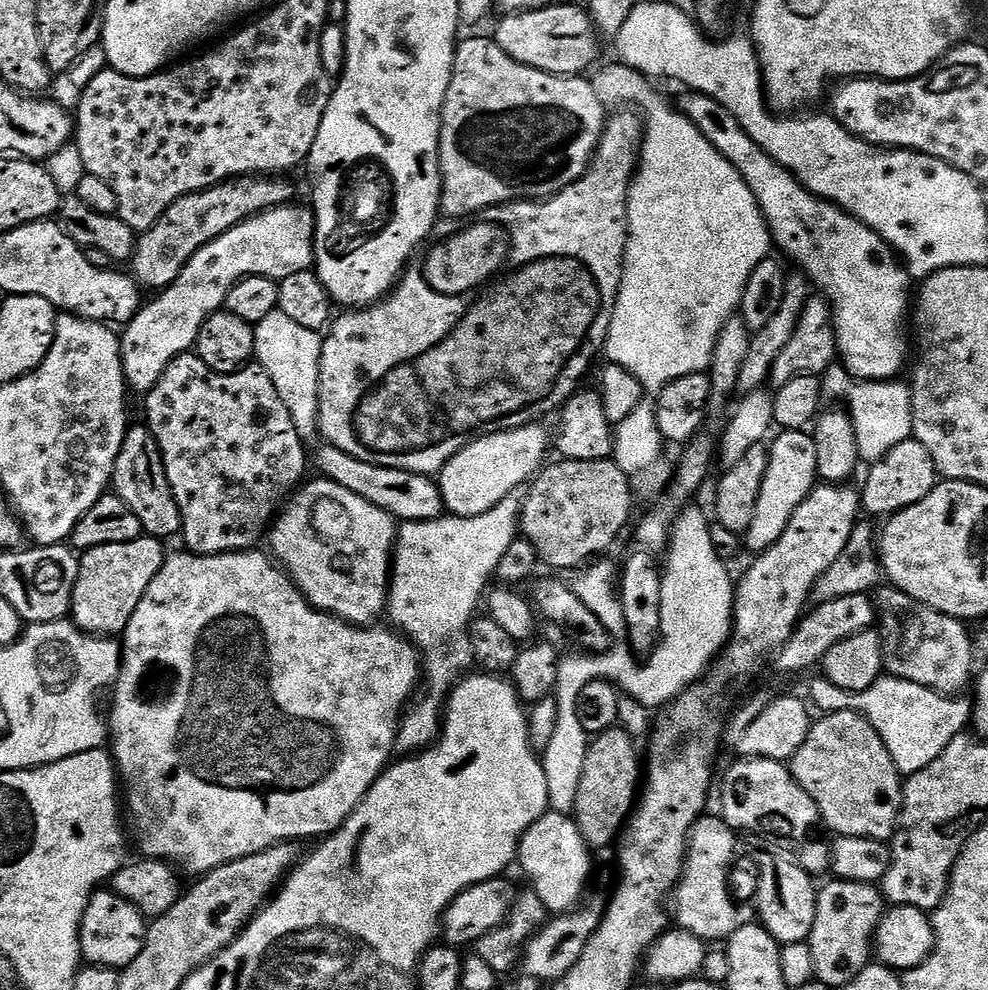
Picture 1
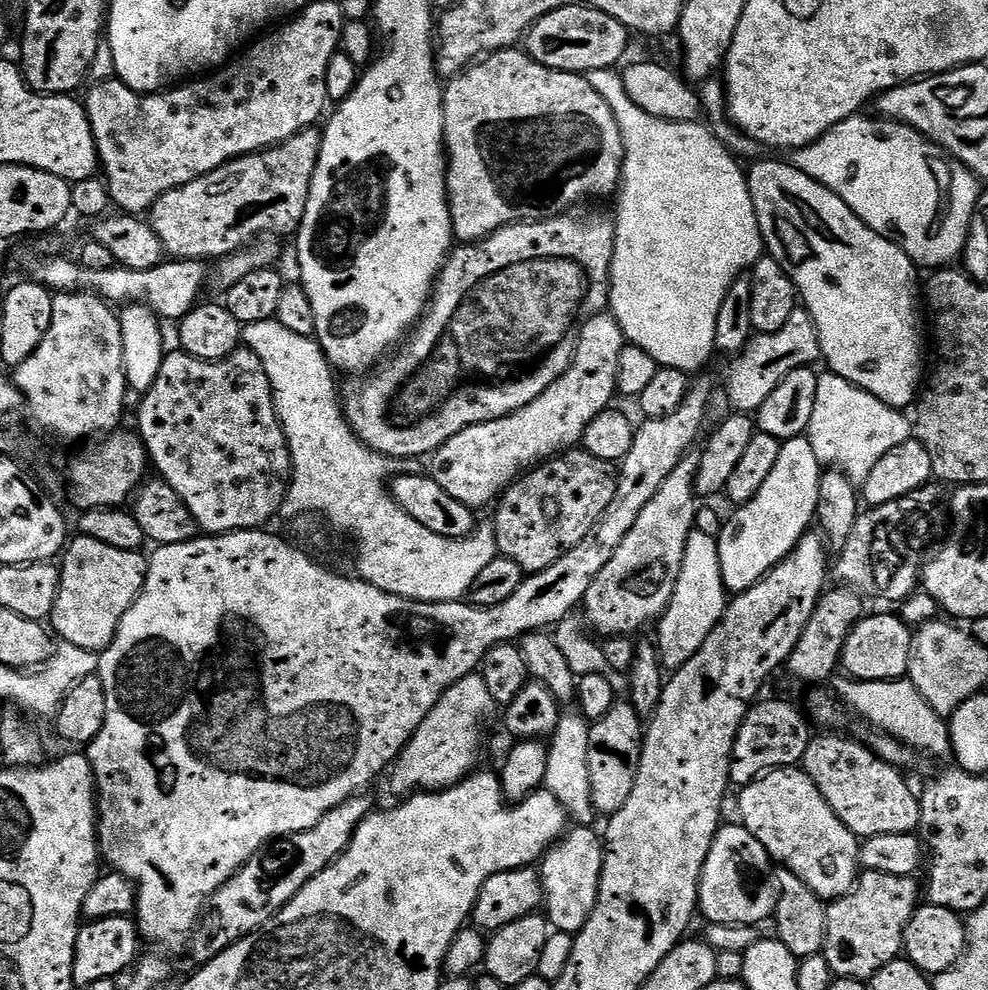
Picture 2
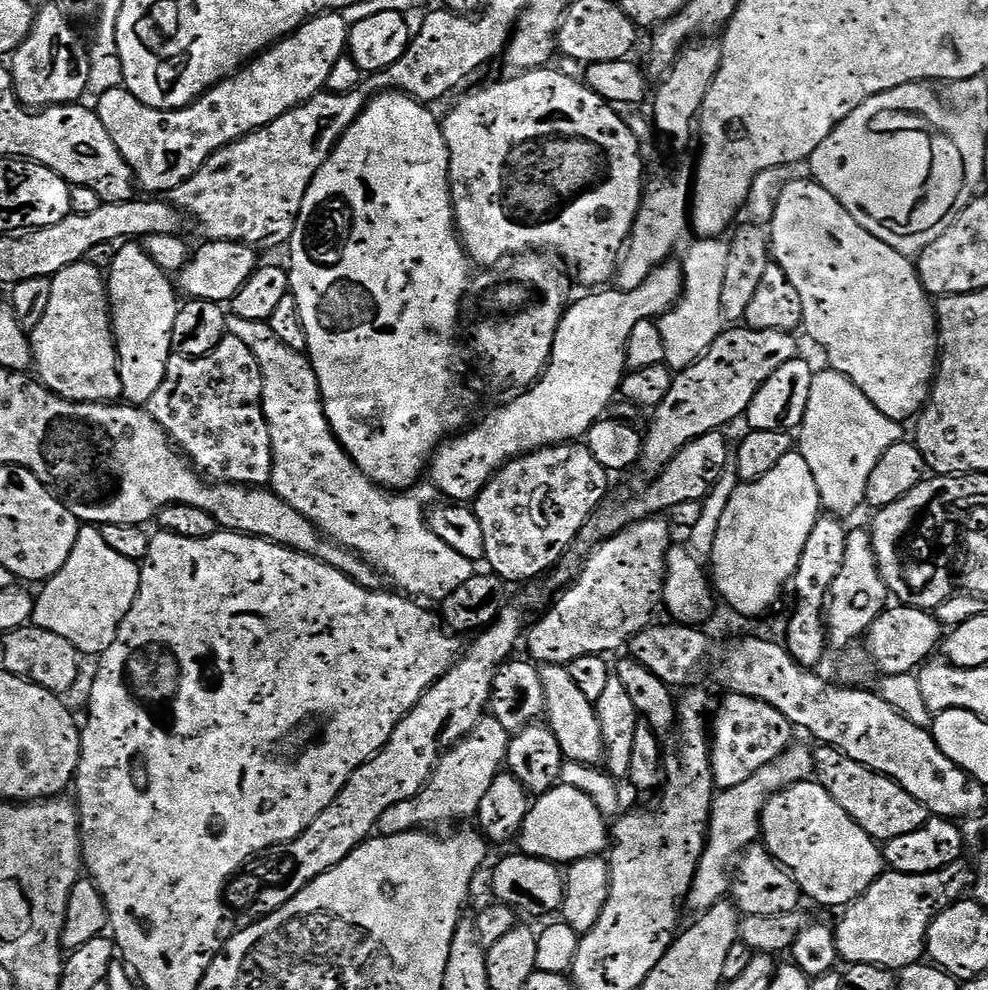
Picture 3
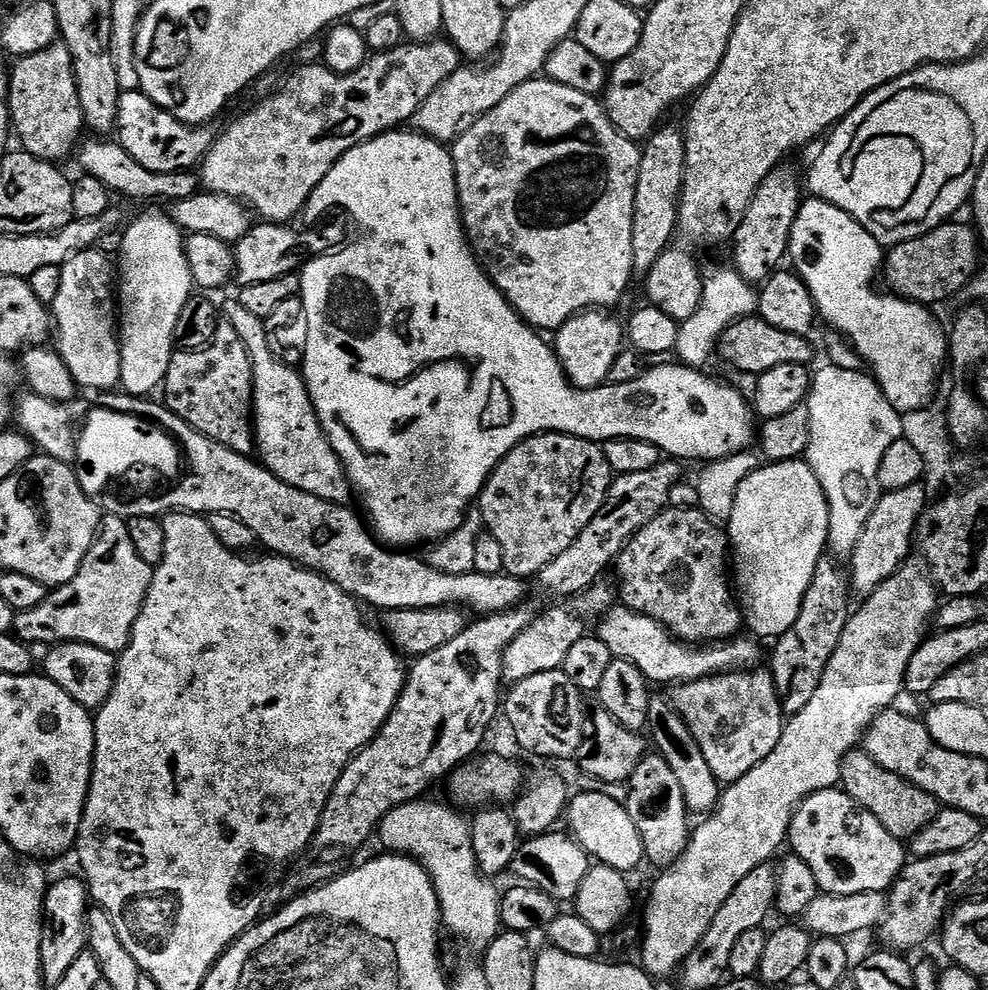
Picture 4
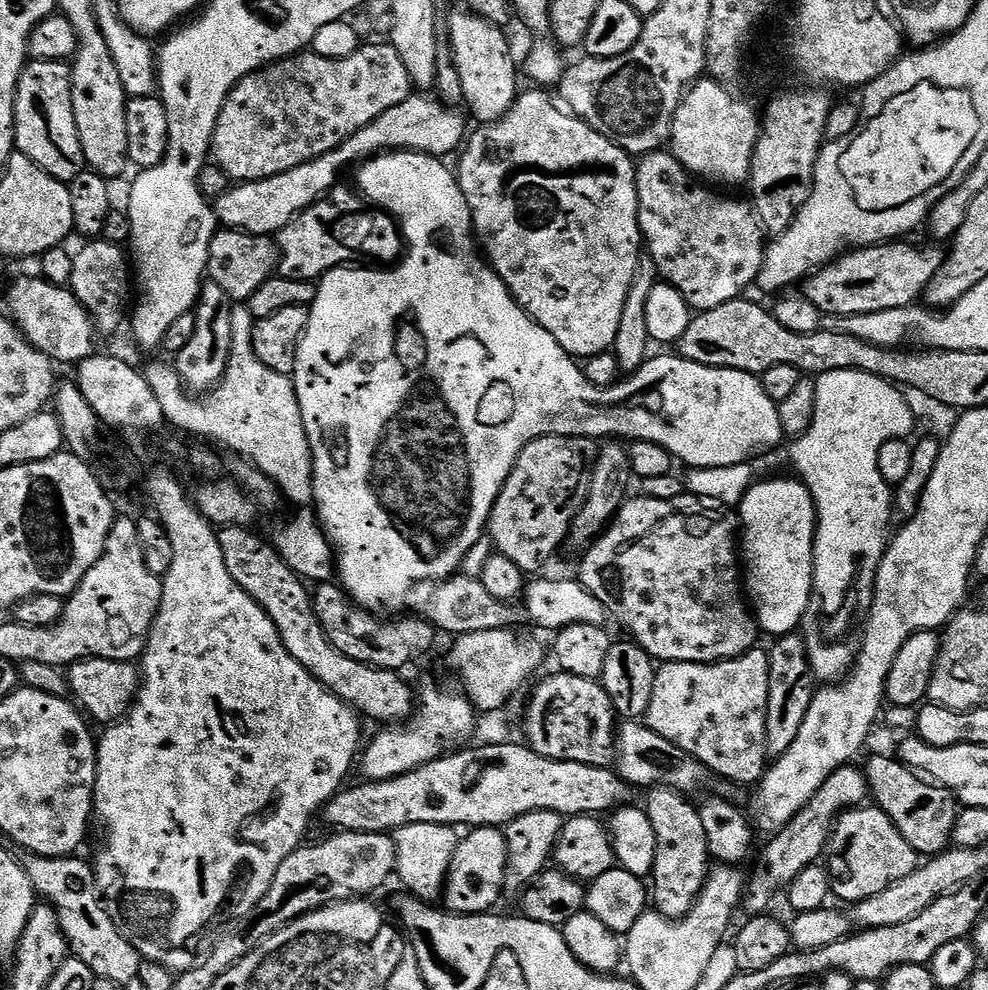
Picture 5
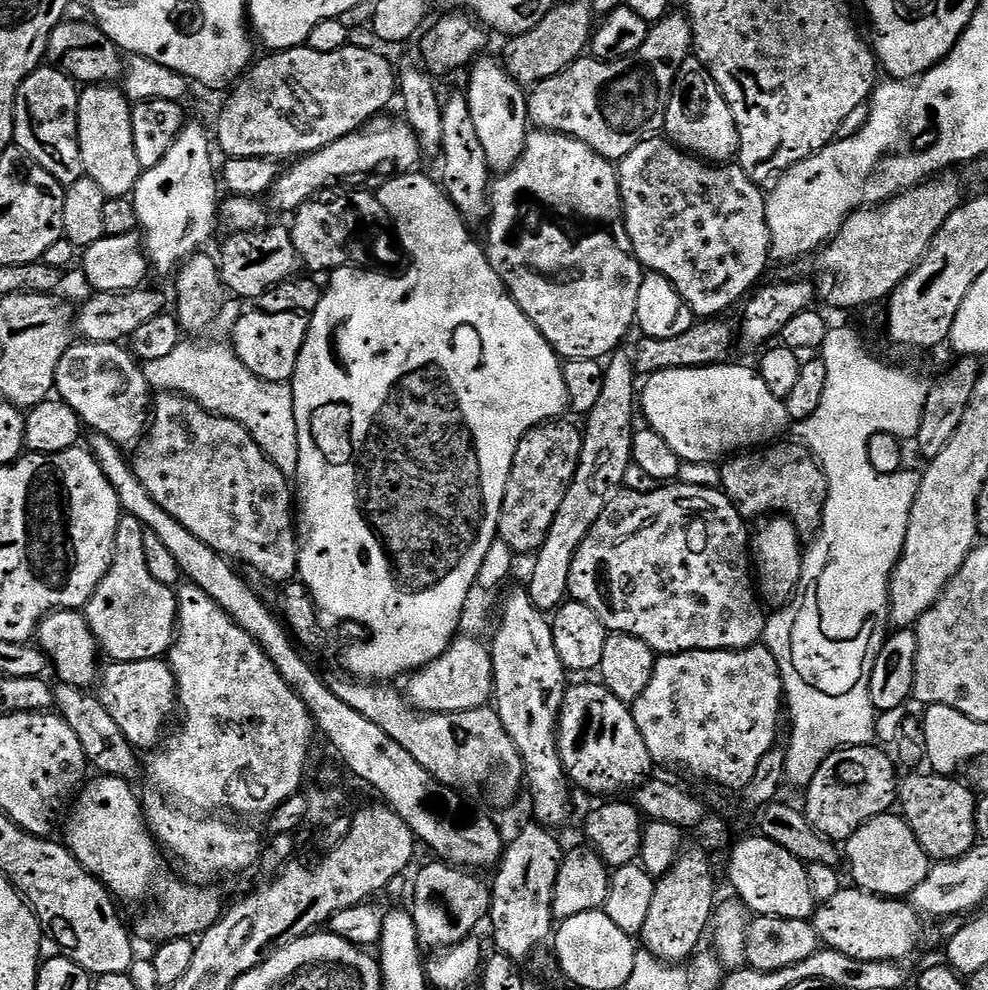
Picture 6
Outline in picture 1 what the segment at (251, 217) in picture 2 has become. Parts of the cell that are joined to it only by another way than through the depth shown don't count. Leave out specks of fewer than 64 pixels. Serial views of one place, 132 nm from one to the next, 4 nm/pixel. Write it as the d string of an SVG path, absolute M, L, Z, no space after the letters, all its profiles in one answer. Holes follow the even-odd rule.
M280 174L237 178L215 184L205 192L191 192L189 196L178 198L178 202L169 206L166 214L162 214L162 218L154 222L152 229L143 233L136 241L136 255L130 261L130 272L136 283L144 290L170 287L178 274L182 274L186 262L190 262L190 258L194 258L194 254L202 250L202 246L226 234L226 230L238 226L249 216L287 205L292 196L292 184L288 180L291 179Z

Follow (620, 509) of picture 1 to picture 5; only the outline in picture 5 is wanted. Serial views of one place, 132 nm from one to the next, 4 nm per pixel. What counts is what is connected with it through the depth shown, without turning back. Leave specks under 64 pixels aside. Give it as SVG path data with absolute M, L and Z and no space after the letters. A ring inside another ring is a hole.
M543 436L530 442L518 454L494 506L490 510L487 539L492 539L491 547L525 574L536 574L552 560L552 555L569 539L572 531L572 520L582 510L586 494L590 490L592 468L596 465L598 451L597 441L587 440L585 436Z

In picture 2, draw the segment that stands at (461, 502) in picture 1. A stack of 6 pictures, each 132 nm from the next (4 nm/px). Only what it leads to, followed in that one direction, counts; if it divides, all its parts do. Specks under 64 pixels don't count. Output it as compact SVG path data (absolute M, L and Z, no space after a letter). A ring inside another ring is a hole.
M601 314L590 318L590 322L586 322L586 326L582 326L580 337L576 343L576 353L572 359L572 364L566 370L566 374L562 374L562 378L558 378L558 382L554 382L554 386L550 386L550 390L546 390L542 394L538 394L538 398L534 398L534 402L530 402L530 406L522 406L522 410L518 410L514 414L510 414L506 418L498 418L494 422L486 422L478 426L470 426L466 430L462 430L462 434L454 434L454 438L450 438L450 442L446 442L439 450L433 452L430 457L432 463L431 479L438 482L438 486L442 486L442 490L446 490L446 494L450 494L450 498L458 498L458 502L462 502L466 507L473 510L481 510L489 504L495 505L503 496L504 491L515 484L525 472L529 471L533 466L539 466L546 460L551 460L553 456L561 455L569 450L575 449L577 445L584 439L584 431L586 426L590 426L590 422L594 422L594 418L598 418L598 414L609 411L612 399L617 399L618 393L616 383L618 382L618 358L622 354L622 350L626 346L626 337L623 327L619 320L615 320L610 314Z

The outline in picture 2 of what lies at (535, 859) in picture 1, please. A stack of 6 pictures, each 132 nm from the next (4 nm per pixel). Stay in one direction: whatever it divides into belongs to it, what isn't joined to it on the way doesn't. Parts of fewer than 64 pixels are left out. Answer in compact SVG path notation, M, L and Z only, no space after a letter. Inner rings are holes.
M592 826L573 827L559 843L549 848L544 853L544 859L539 861L538 871L544 884L544 904L548 923L557 932L581 932L598 902L604 865L604 842L601 833L595 830Z

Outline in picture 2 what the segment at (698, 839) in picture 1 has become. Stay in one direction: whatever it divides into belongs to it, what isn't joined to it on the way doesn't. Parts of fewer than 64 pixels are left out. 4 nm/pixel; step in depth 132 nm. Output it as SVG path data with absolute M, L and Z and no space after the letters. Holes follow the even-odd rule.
M725 823L716 831L710 854L704 863L700 879L699 915L705 916L708 924L750 924L760 926L763 920L771 921L776 914L778 888L775 883L760 884L748 889L748 875L751 872L764 872L770 865L766 846L750 834L743 824Z

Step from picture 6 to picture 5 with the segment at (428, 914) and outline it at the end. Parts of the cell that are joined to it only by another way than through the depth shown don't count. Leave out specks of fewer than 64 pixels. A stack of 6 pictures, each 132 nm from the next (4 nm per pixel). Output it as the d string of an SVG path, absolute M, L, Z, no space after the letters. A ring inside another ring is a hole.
M473 828L467 833L469 836L457 843L454 858L450 862L448 879L444 881L442 904L449 912L457 912L459 916L473 916L479 912L492 912L499 902L500 895L505 895L504 879L508 869L508 851L506 838L500 828Z

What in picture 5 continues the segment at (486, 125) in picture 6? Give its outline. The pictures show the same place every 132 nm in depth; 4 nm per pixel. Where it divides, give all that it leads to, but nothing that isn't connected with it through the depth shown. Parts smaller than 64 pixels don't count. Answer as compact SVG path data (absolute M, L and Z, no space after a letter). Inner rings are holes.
M471 10L456 12L446 21L448 37L462 78L462 94L466 108L472 111L477 125L492 124L500 120L516 105L518 64L512 61L512 48L508 45L505 29L486 22Z

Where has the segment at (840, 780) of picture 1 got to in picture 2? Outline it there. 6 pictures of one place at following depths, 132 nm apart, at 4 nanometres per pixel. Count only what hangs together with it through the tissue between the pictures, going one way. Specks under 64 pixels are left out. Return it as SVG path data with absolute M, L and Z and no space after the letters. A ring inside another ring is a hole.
M816 736L809 739L806 754L802 761L802 770L818 786L822 798L830 802L830 810L842 818L842 822L858 838L877 836L878 834L912 834L920 827L920 798L910 785L904 781L905 773L878 758L867 743L847 740L844 736Z

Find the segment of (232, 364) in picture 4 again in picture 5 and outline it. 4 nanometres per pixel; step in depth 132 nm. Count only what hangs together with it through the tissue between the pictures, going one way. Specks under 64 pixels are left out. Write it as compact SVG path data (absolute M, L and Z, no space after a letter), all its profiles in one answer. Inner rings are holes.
M205 282L200 286L200 296L196 299L194 322L194 335L182 350L175 353L174 367L180 381L192 394L207 394L220 383L226 374L226 366L230 362L230 350L232 349L232 313L233 305L228 295L222 290L222 286L211 282Z

